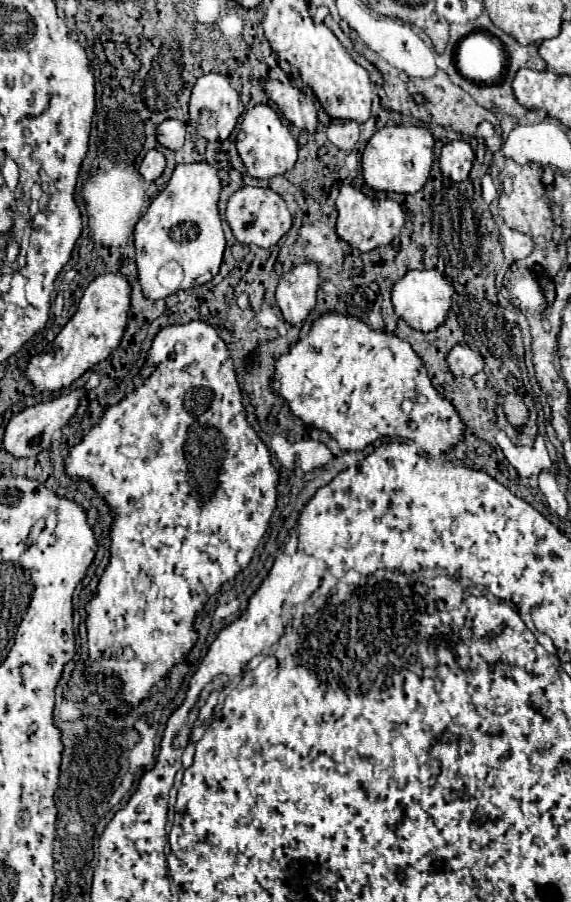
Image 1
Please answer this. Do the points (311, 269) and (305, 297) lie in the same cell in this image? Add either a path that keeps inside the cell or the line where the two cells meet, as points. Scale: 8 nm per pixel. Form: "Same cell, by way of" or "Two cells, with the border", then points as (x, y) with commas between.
Same cell, by way of (311, 284)

